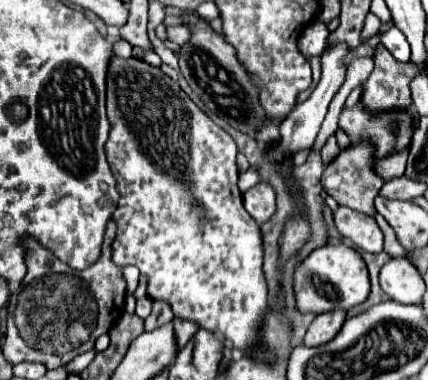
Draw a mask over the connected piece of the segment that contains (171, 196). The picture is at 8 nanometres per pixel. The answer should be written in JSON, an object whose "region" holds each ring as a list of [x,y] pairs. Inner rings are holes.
{"region":[[[113,55],[109,59],[107,65],[107,117],[111,123],[111,133],[109,139],[105,143],[105,153],[107,153],[107,161],[109,167],[113,171],[113,177],[117,179],[117,189],[119,189],[119,205],[113,211],[113,221],[117,223],[117,237],[113,241],[113,263],[117,267],[137,267],[141,271],[141,275],[147,277],[147,295],[155,301],[165,301],[171,305],[171,311],[175,313],[175,317],[187,319],[197,323],[199,327],[211,331],[211,333],[223,333],[225,339],[229,339],[233,343],[235,349],[243,351],[243,353],[251,353],[255,343],[257,343],[257,335],[259,335],[259,327],[261,325],[261,317],[267,311],[267,281],[261,269],[263,263],[263,239],[261,239],[261,231],[259,225],[255,223],[255,219],[245,211],[243,207],[243,195],[237,187],[237,165],[235,165],[235,155],[237,155],[237,147],[235,141],[231,139],[231,135],[221,129],[217,123],[213,123],[189,97],[187,93],[179,87],[177,81],[173,81],[169,75],[165,75],[159,67],[153,67],[149,63],[145,63],[143,59],[137,57],[129,57],[123,59],[119,55]]]}

